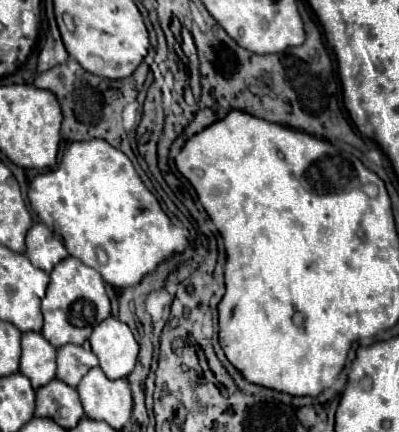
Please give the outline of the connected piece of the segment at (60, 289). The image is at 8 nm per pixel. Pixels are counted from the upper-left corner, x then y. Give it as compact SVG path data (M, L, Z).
M71 256L65 258L51 272L47 294L41 300L41 312L45 318L41 334L55 348L65 344L83 344L91 336L93 328L105 318L109 318L109 312L111 312L103 278L99 276L97 270L85 266L81 260Z

